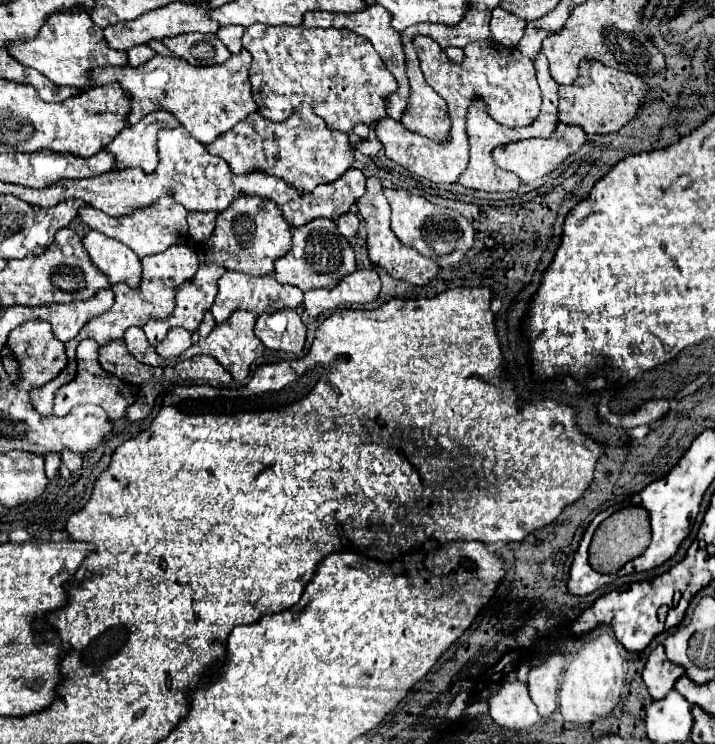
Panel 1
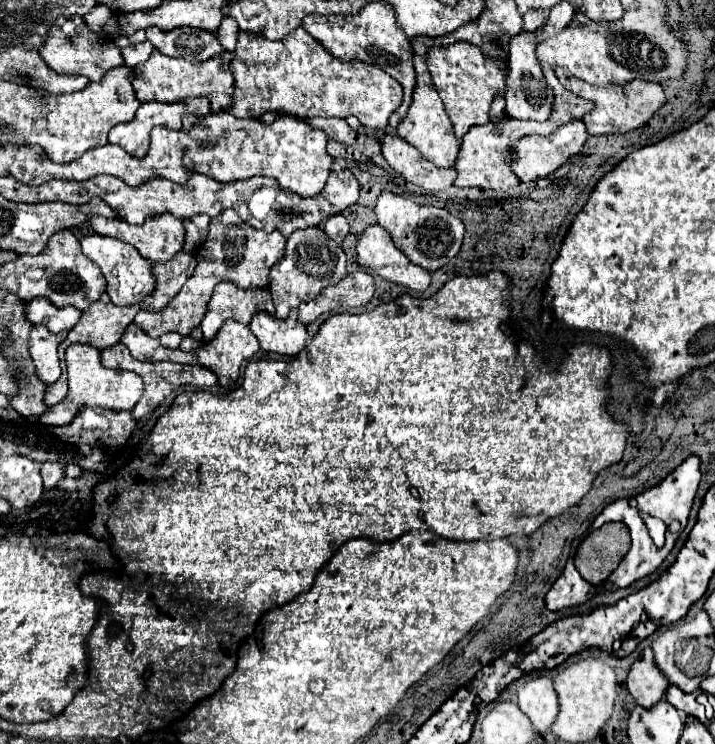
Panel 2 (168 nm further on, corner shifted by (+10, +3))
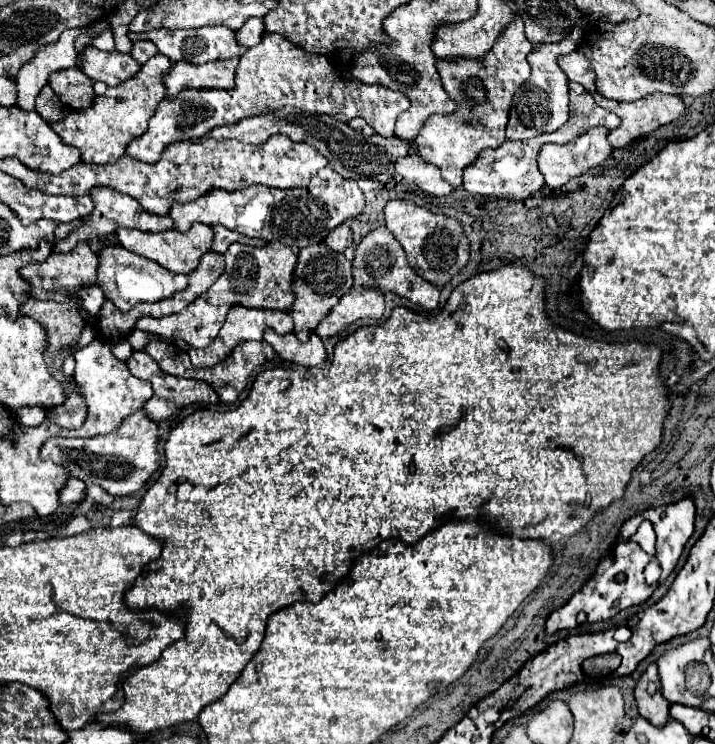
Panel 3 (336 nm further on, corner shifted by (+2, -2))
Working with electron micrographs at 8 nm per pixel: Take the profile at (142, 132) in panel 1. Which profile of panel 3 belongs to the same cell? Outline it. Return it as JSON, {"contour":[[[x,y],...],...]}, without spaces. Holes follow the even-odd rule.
{"contour":[[[263,33],[261,43],[247,49],[247,53],[239,59],[239,67],[235,71],[235,89],[231,89],[231,91],[185,89],[175,99],[161,99],[161,103],[155,109],[155,115],[149,119],[149,129],[141,137],[135,137],[127,145],[127,155],[133,159],[139,159],[139,161],[155,163],[169,143],[185,141],[185,139],[193,139],[193,137],[203,137],[215,127],[233,125],[233,123],[239,123],[241,119],[265,115],[265,113],[277,111],[277,109],[287,107],[287,105],[299,107],[299,109],[309,111],[309,113],[327,113],[331,117],[337,117],[337,121],[345,121],[345,123],[355,119],[355,117],[363,117],[375,129],[375,133],[379,133],[381,137],[393,137],[395,135],[393,133],[395,121],[397,121],[399,113],[409,109],[409,99],[403,97],[401,91],[385,89],[383,85],[365,85],[365,83],[355,79],[349,71],[348,77],[345,77],[341,68],[333,65],[329,61],[329,57],[305,53],[297,45],[289,43],[285,37],[281,37],[277,33]]]}

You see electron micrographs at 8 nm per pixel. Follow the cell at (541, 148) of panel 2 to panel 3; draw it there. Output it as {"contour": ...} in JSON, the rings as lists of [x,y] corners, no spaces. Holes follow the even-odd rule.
{"contour":[[[589,129],[587,133],[583,133],[581,137],[577,137],[571,143],[565,145],[557,145],[557,143],[545,143],[539,151],[539,171],[545,177],[545,185],[551,189],[563,187],[565,183],[569,183],[573,177],[583,175],[587,169],[593,169],[597,165],[601,165],[609,155],[611,155],[611,143],[607,141],[607,129]]]}

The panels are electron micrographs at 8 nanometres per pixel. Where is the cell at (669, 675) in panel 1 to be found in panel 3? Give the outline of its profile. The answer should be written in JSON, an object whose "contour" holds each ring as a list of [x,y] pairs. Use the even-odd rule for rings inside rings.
{"contour":[[[651,663],[647,667],[647,671],[641,675],[641,679],[635,687],[635,699],[637,699],[637,707],[639,707],[641,717],[651,721],[655,727],[661,727],[661,725],[667,723],[669,703],[665,701],[665,697],[661,697],[655,663]]]}

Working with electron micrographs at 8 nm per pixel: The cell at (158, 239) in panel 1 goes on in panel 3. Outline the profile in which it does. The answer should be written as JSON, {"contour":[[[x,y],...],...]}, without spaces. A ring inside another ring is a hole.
{"contour":[[[197,223],[197,225],[191,225],[191,229],[187,233],[179,233],[175,229],[169,229],[165,233],[145,233],[145,231],[137,231],[137,229],[117,229],[117,237],[119,237],[119,243],[125,249],[157,261],[159,265],[163,265],[165,269],[169,269],[173,273],[189,273],[197,267],[201,255],[205,255],[209,251],[213,231],[211,231],[209,225]]]}

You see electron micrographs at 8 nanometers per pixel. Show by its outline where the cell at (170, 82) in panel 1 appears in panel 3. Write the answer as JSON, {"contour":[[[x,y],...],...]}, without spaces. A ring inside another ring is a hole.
{"contour":[[[239,59],[211,61],[205,65],[193,63],[173,63],[171,69],[163,75],[165,97],[177,97],[185,89],[233,89],[235,85],[235,67]]]}

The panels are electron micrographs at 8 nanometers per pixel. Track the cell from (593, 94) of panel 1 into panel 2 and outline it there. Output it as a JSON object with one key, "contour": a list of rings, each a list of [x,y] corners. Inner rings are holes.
{"contour":[[[561,76],[561,84],[565,84],[565,88],[569,88],[573,94],[583,96],[583,98],[595,102],[595,110],[589,116],[583,116],[583,122],[585,122],[587,132],[591,136],[625,134],[625,132],[629,132],[633,128],[639,128],[639,126],[647,124],[653,118],[653,114],[667,102],[661,84],[645,82],[645,80],[633,80],[633,84],[627,84],[627,86],[595,88],[591,84],[585,84],[583,80]]]}

